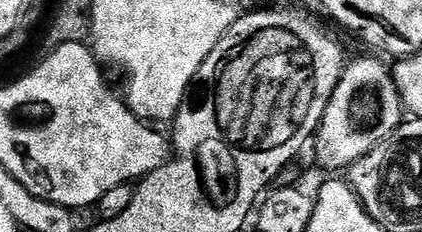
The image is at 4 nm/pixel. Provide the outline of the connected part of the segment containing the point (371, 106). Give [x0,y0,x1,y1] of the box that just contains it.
[314,58,406,171]

